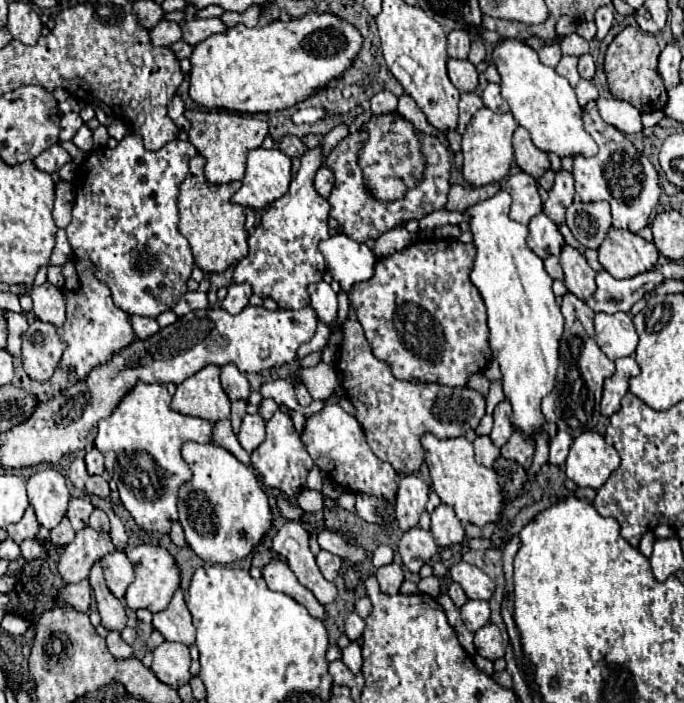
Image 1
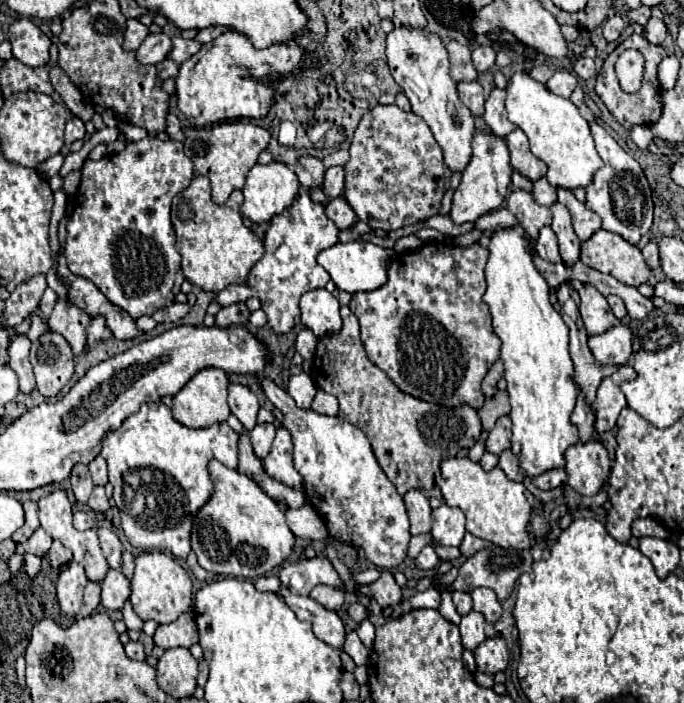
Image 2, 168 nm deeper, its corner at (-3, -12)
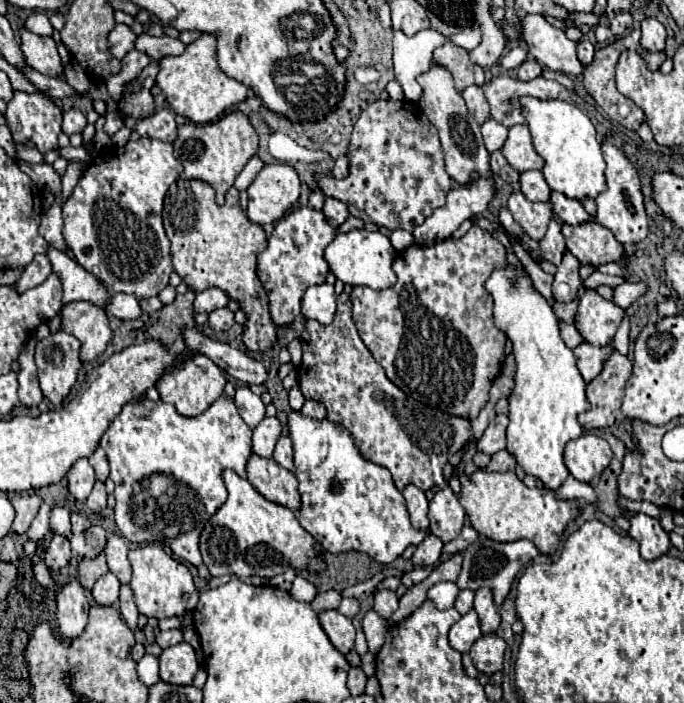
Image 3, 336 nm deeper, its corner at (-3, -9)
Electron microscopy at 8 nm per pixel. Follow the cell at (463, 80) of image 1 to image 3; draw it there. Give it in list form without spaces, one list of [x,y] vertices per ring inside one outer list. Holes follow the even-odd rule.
[[[470,85],[468,89],[464,89],[462,97],[464,97],[466,105],[468,105],[468,111],[474,115],[474,119],[476,119],[480,125],[490,119],[490,107],[488,107],[488,101],[486,101],[486,97],[484,97],[484,89],[482,89],[482,87]]]

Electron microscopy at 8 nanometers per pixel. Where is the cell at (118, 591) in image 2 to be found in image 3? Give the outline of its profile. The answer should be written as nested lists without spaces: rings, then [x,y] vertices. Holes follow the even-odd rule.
[[[106,573],[102,575],[94,587],[92,587],[92,597],[98,605],[112,605],[118,601],[118,593],[120,593],[120,581],[116,575]]]

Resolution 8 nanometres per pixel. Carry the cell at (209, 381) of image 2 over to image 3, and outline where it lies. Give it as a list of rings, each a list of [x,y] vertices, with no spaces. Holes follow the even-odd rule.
[[[198,353],[198,355],[192,355],[188,361],[180,363],[178,367],[176,365],[168,367],[162,373],[162,377],[158,379],[156,389],[160,393],[160,399],[164,403],[174,405],[174,409],[180,415],[196,417],[196,415],[204,413],[204,409],[208,409],[210,403],[216,401],[216,397],[220,397],[220,393],[224,393],[224,385],[226,385],[226,379],[224,379],[222,369],[212,359]]]

